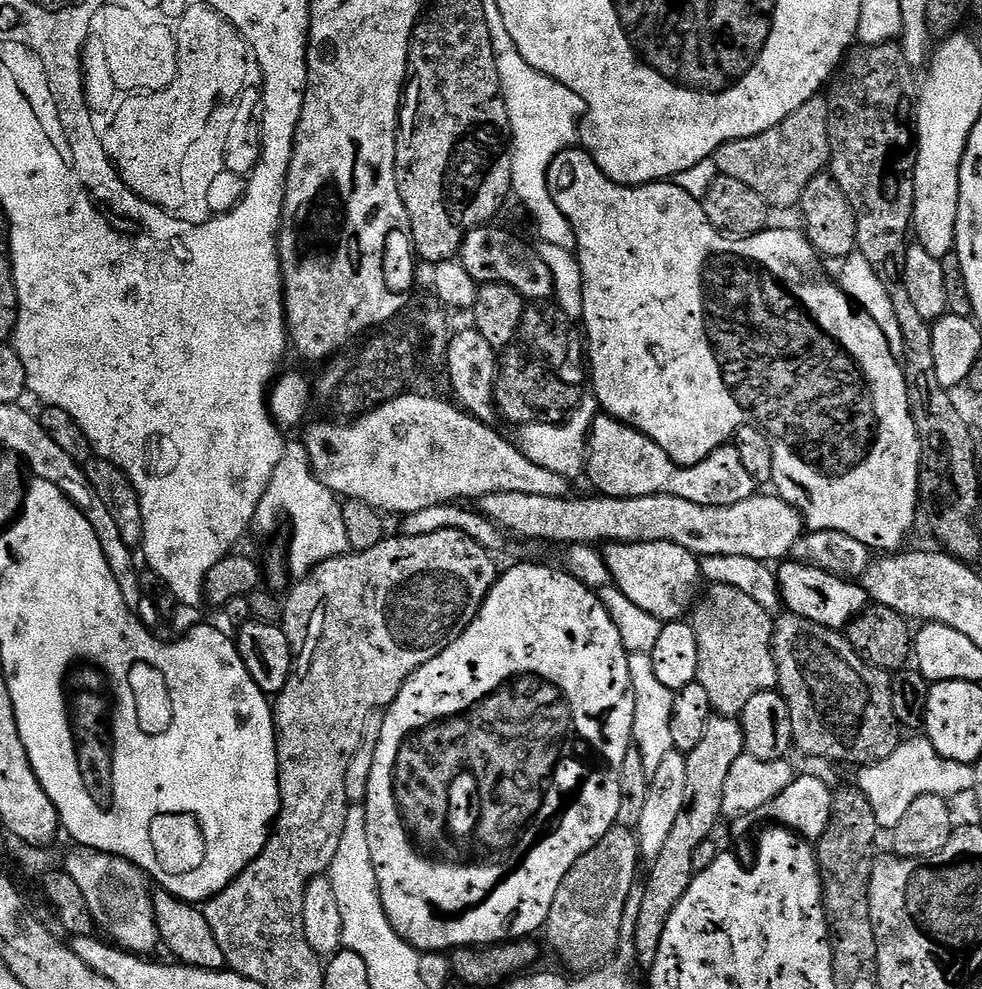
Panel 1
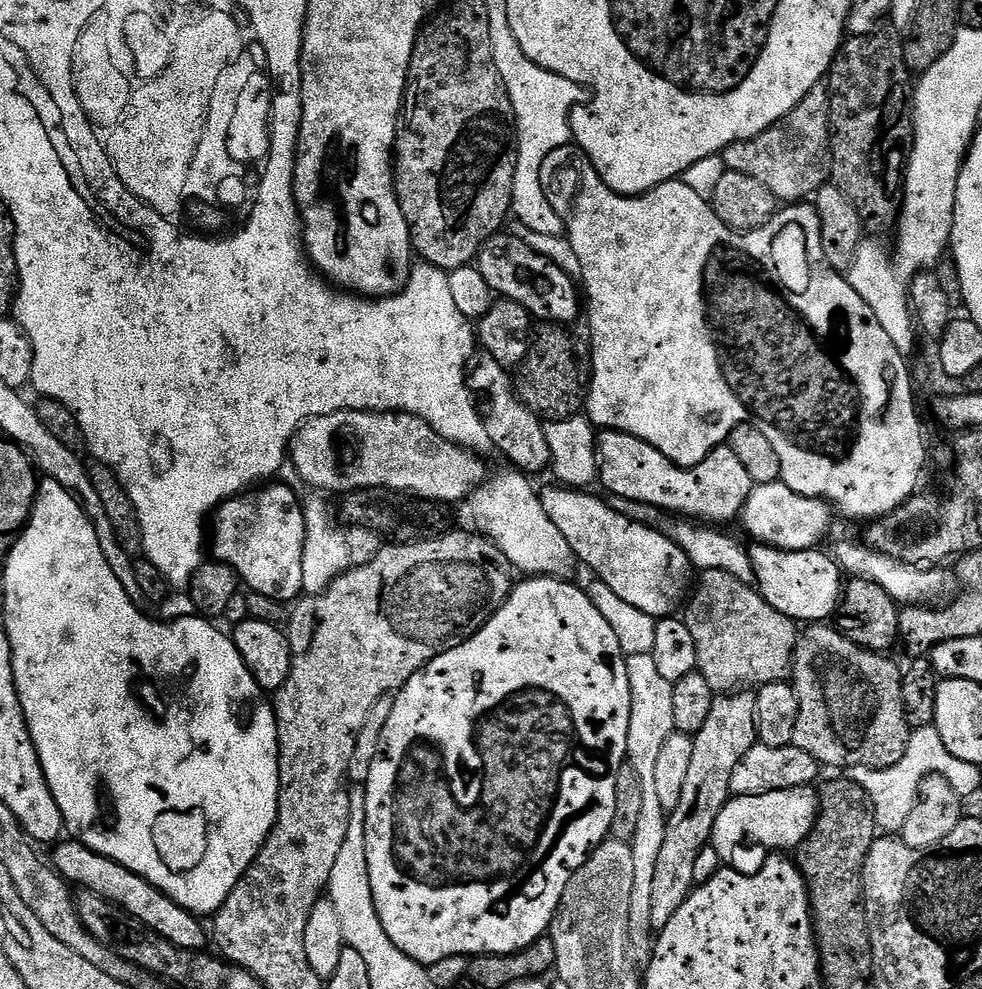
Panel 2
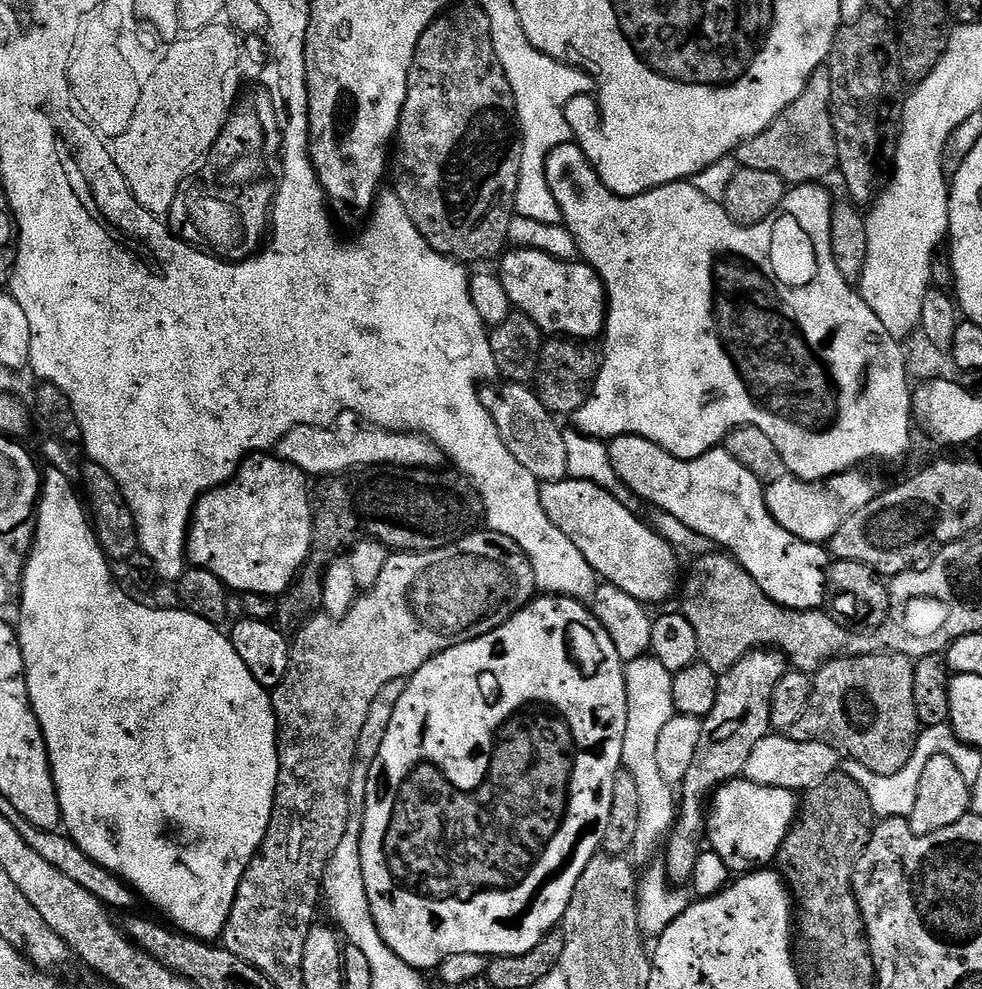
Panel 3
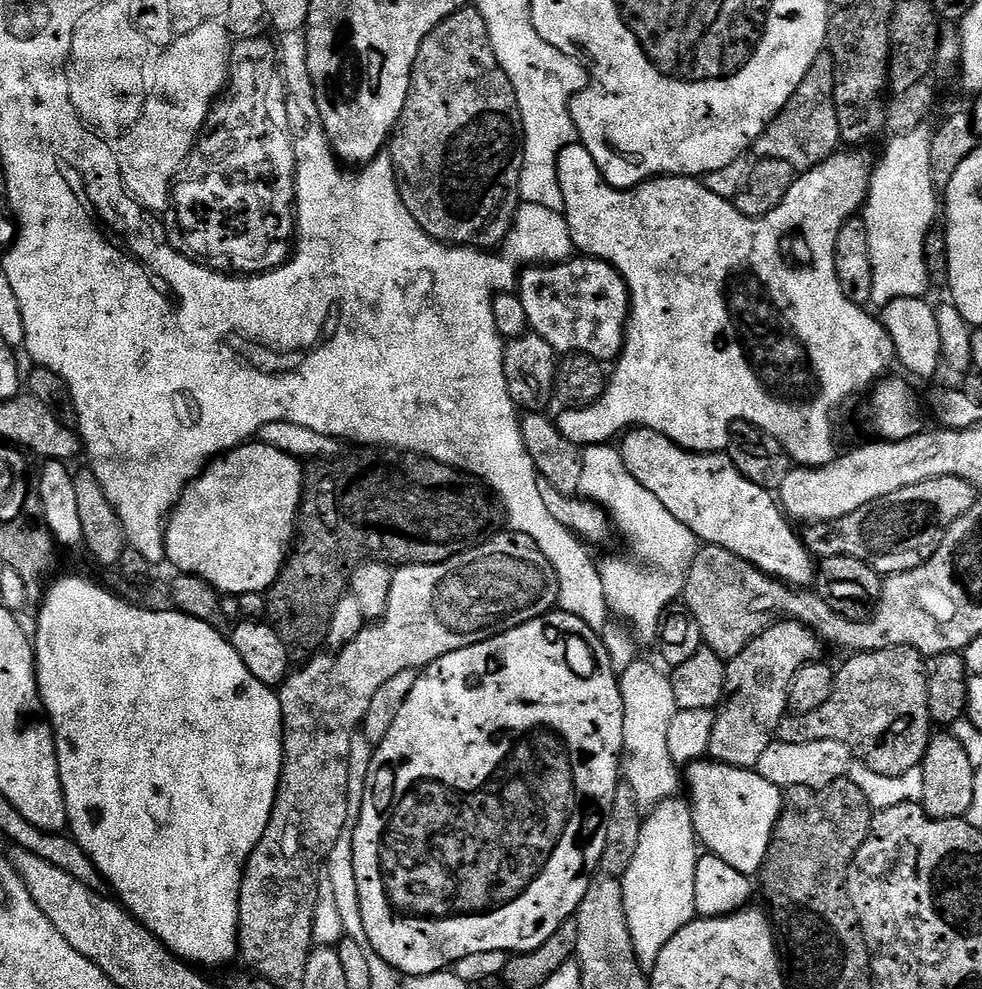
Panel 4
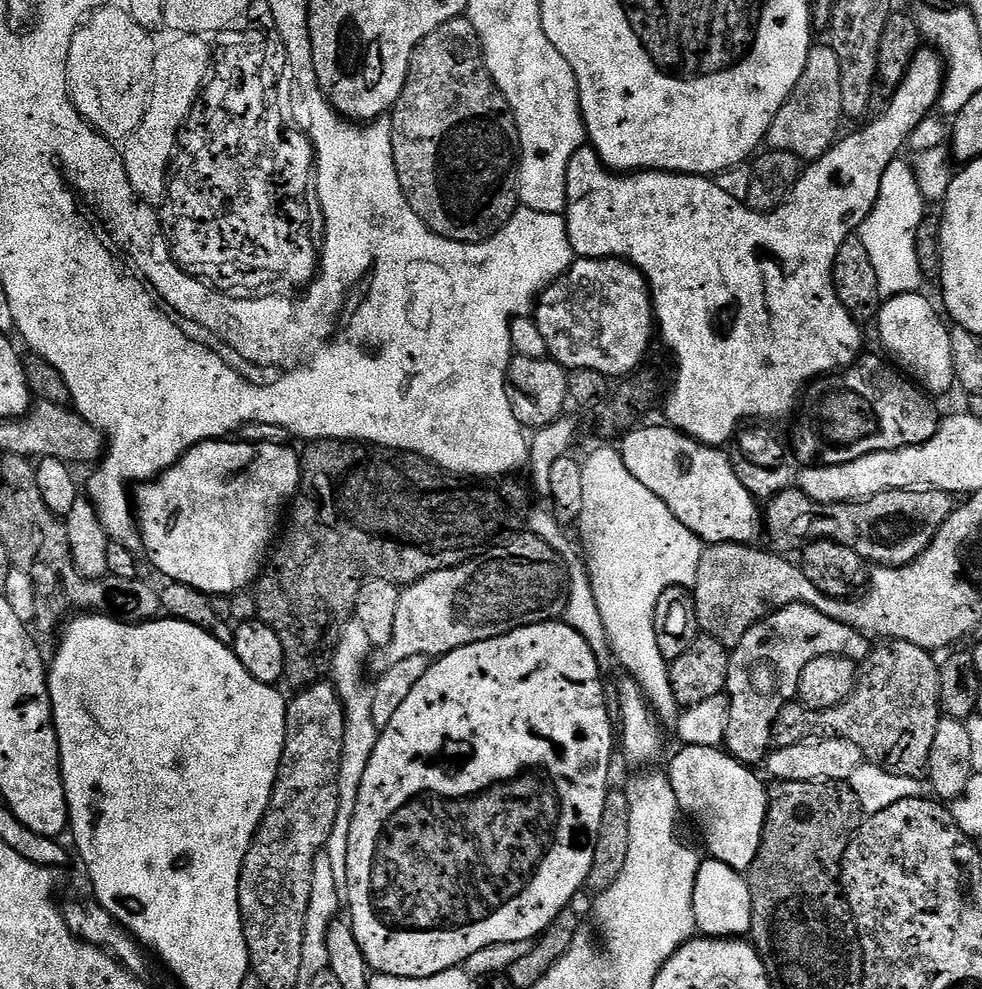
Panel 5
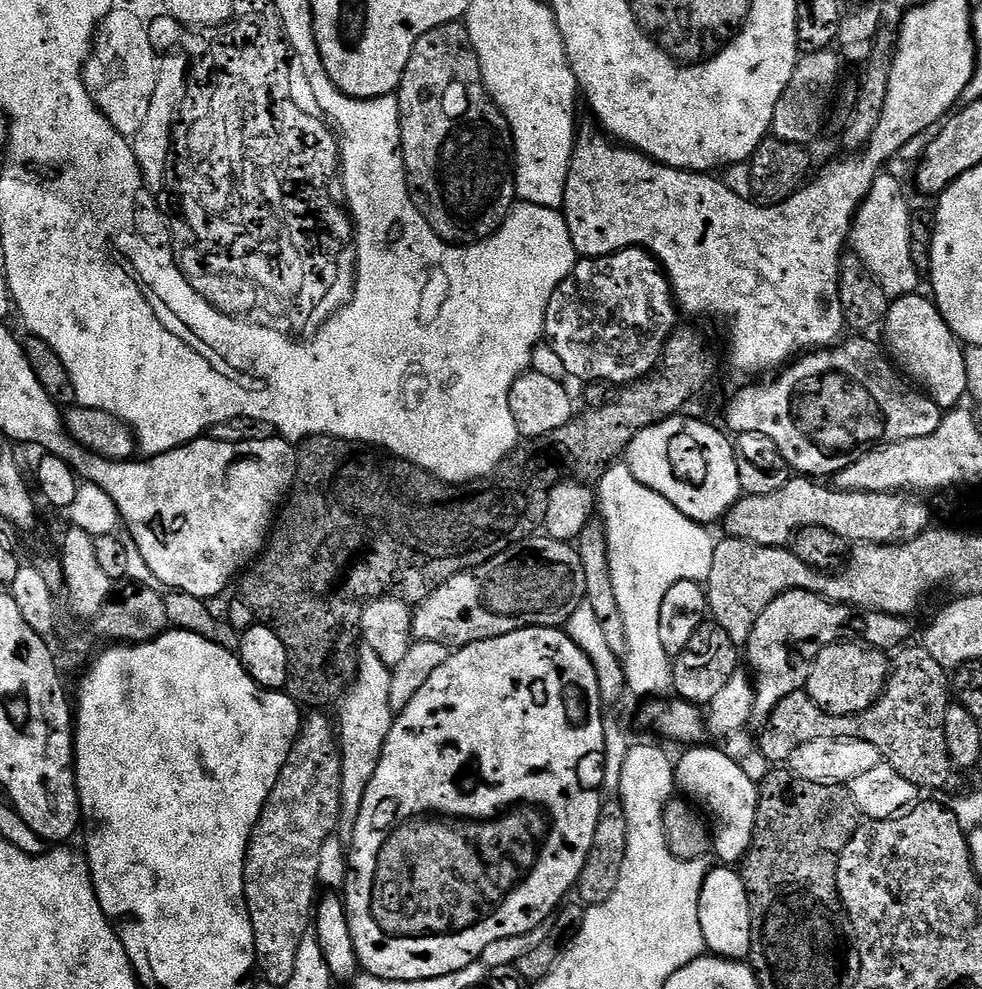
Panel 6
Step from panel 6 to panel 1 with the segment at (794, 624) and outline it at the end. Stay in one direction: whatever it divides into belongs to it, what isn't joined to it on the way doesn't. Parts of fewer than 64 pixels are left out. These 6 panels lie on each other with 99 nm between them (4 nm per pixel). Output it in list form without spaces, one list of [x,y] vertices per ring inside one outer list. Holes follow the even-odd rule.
[[[713,715],[706,722],[706,734],[702,734],[702,742],[687,753],[686,762],[686,798],[682,801],[682,814],[674,822],[674,830],[666,837],[662,845],[662,854],[651,861],[648,880],[644,884],[645,894],[640,907],[637,933],[634,935],[636,964],[650,970],[654,966],[654,958],[658,958],[658,946],[662,946],[662,930],[666,930],[666,922],[670,922],[670,914],[674,914],[674,906],[682,902],[682,894],[690,890],[690,882],[696,875],[694,868],[694,850],[698,844],[713,835],[716,823],[722,820],[722,790],[726,786],[726,777],[730,775],[730,766],[745,755],[744,731],[739,719],[730,716]]]

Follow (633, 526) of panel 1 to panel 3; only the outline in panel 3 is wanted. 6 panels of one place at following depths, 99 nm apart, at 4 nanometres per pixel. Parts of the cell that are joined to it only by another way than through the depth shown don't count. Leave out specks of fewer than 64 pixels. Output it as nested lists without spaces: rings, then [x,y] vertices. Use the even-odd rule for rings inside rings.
[[[853,470],[843,472],[838,476],[831,476],[829,480],[817,480],[815,482],[798,480],[795,476],[786,474],[782,478],[778,478],[778,482],[767,485],[764,493],[766,506],[778,522],[778,526],[790,530],[790,534],[794,534],[806,542],[823,545],[825,542],[831,541],[832,535],[840,529],[842,522],[846,522],[846,518],[850,518],[850,514],[858,514],[858,510],[862,510],[862,506],[866,506],[872,500],[874,489],[872,489],[871,482],[862,473],[863,471]]]

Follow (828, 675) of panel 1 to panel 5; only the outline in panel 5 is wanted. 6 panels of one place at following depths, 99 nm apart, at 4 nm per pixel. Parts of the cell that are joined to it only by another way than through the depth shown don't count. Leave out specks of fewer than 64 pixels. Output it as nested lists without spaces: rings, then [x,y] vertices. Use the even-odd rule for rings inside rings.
[[[890,640],[873,647],[867,660],[863,661],[858,672],[852,693],[842,703],[833,708],[805,708],[799,702],[788,704],[778,714],[772,727],[772,742],[776,748],[785,748],[811,742],[835,738],[849,740],[862,750],[865,761],[886,769],[890,774],[899,776],[923,777],[928,771],[930,746],[934,746],[934,734],[942,719],[940,711],[940,665],[937,657],[922,646],[910,642]]]

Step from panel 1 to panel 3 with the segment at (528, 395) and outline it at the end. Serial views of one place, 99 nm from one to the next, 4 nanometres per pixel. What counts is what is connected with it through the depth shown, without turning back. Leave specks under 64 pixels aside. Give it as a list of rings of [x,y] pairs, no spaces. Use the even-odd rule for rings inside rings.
[[[552,338],[541,347],[540,361],[536,367],[534,391],[542,406],[557,417],[575,417],[576,411],[590,398],[594,382],[600,377],[598,352],[584,342],[567,338]],[[549,343],[549,344],[548,344]]]

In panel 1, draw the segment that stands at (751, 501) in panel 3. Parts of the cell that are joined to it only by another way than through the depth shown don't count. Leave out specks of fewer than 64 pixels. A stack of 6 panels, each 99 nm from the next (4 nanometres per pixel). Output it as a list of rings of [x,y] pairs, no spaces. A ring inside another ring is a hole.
[[[607,414],[597,415],[588,431],[586,480],[601,496],[623,500],[639,496],[673,496],[702,506],[734,506],[758,492],[756,480],[750,478],[746,466],[742,466],[735,446],[717,448],[697,464],[676,464],[649,436]],[[784,562],[779,565],[775,575],[783,607],[789,612],[827,628],[847,629],[853,616],[857,616],[870,604],[869,596],[859,583],[853,582],[843,575],[816,568],[812,564]]]

